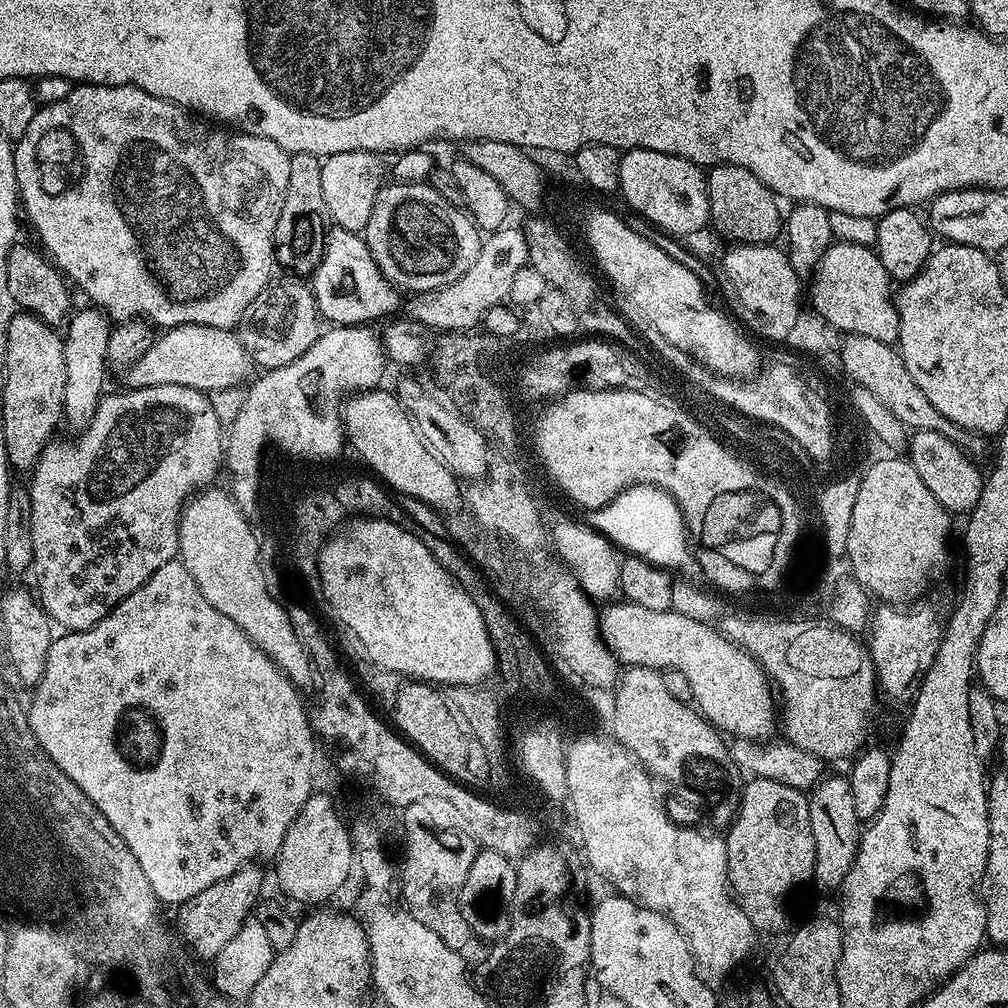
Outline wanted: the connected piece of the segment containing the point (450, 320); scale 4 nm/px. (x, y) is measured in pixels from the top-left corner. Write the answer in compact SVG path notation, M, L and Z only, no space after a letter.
M505 226L496 232L489 233L481 241L477 261L457 282L436 291L411 295L402 306L403 311L406 310L405 317L422 322L433 331L445 332L474 326L480 313L503 303L508 297L515 273L527 267L529 263L526 233L519 227L518 229L512 227Z

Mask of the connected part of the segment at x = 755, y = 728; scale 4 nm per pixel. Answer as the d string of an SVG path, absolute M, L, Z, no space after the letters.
M612 602L608 608L599 613L600 635L604 644L612 649L617 661L621 665L634 668L659 668L661 670L674 669L686 674L690 687L693 690L692 699L701 716L709 724L715 726L721 733L741 740L755 740L764 742L773 735L772 731L778 728L778 708L772 705L774 688L764 669L749 652L739 648L733 640L728 639L723 631L714 630L711 623L695 621L684 614L673 610L646 610L646 606L629 604L627 602Z

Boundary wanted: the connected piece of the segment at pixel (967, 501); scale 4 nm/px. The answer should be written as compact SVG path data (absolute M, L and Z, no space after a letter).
M934 430L913 431L908 441L906 456L912 461L914 470L918 470L918 478L926 482L926 490L930 490L930 494L934 494L934 498L938 498L938 502L942 502L942 506L948 509L949 513L971 512L982 494L985 477L982 472L980 476L980 468L976 465L979 463L963 448Z

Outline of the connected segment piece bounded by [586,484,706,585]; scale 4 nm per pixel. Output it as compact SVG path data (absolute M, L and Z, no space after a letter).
M636 484L627 488L606 506L591 511L586 522L603 533L616 547L631 555L641 556L656 567L682 572L683 579L688 583L701 585L705 581L705 574L699 561L696 561L695 553L688 550L690 536L684 515L676 500L661 488L652 484Z

